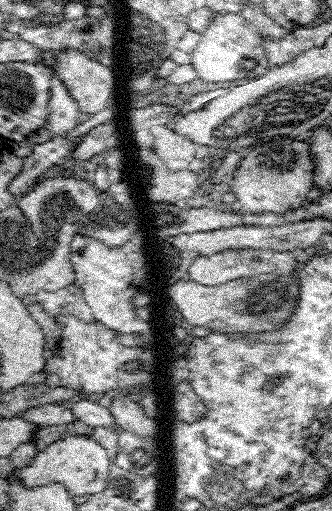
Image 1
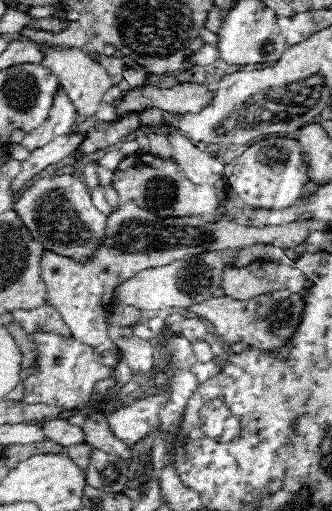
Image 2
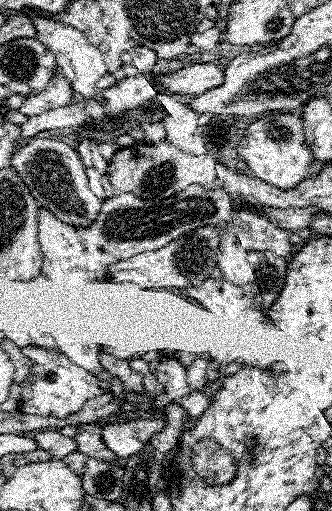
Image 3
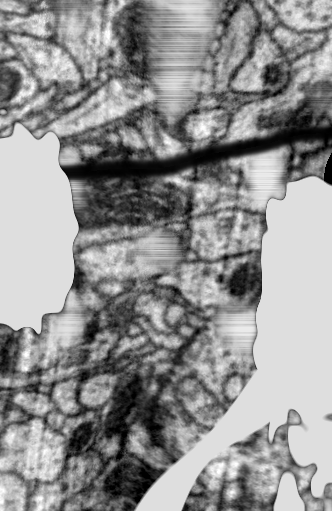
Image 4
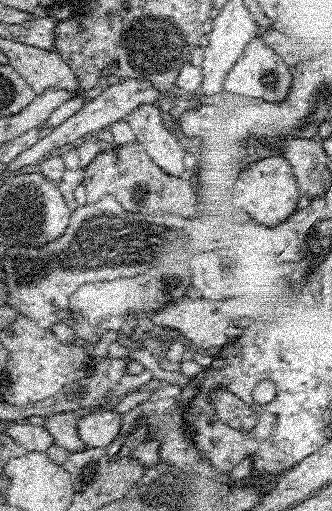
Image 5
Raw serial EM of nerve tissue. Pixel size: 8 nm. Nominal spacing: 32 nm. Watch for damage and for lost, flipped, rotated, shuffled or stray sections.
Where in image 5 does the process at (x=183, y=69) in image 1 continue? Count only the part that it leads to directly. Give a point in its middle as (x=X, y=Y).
(x=190, y=79)

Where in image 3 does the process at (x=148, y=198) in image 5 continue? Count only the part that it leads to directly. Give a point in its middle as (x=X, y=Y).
(x=156, y=174)

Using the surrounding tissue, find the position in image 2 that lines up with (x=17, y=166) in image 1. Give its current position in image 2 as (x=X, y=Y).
(x=15, y=168)

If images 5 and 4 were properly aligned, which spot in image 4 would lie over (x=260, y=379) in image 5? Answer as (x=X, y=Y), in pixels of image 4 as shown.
(x=230, y=374)

